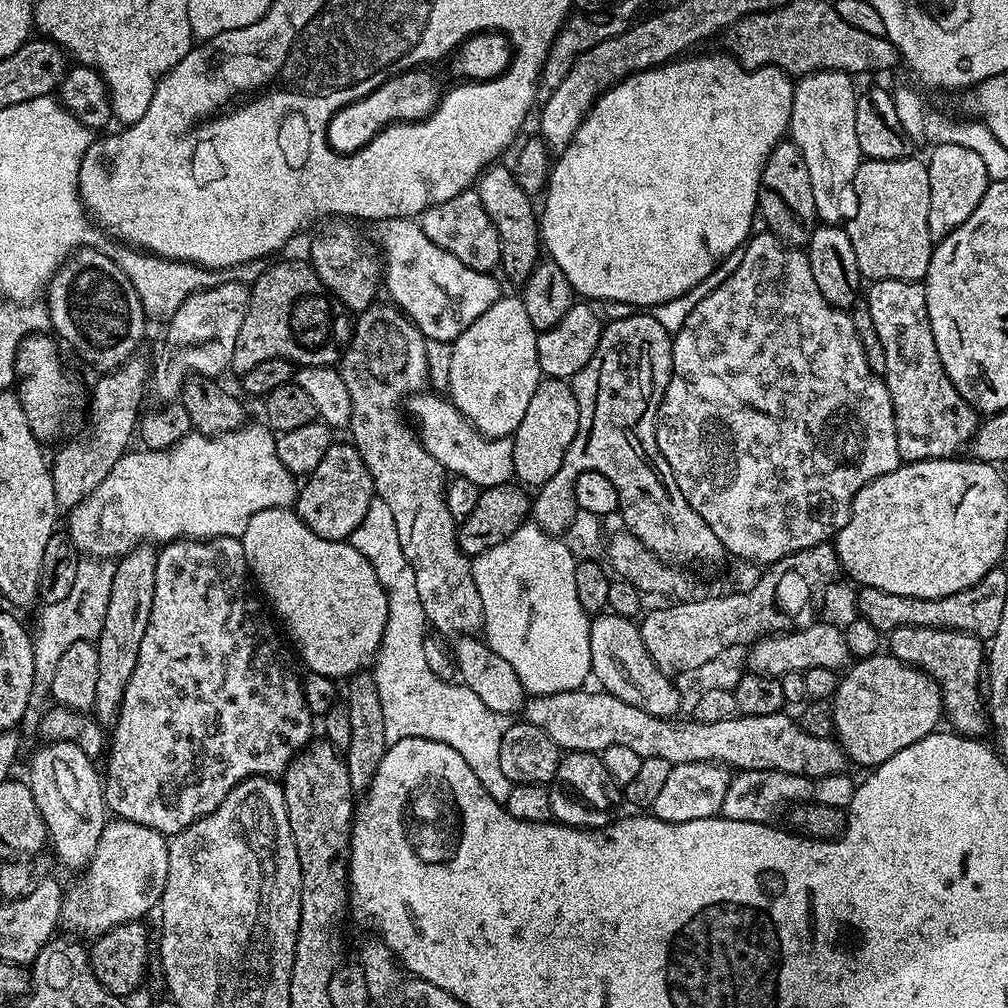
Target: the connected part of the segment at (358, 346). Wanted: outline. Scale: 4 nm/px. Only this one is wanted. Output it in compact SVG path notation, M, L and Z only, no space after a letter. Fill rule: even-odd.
M373 303L356 316L356 324L354 320L338 361L338 371L342 374L346 390L350 390L352 399L350 440L356 449L356 455L362 458L370 474L375 495L386 502L386 506L390 506L390 514L394 514L398 542L402 542L402 554L412 563L414 578L418 584L418 598L422 598L422 610L426 610L429 625L440 632L472 634L484 622L482 598L478 598L478 590L472 581L469 557L460 551L457 521L453 520L448 503L444 500L446 473L442 465L425 450L417 433L404 425L404 420L396 409L403 402L404 396L412 396L424 387L429 387L426 342L412 323L401 319L395 307L384 304Z

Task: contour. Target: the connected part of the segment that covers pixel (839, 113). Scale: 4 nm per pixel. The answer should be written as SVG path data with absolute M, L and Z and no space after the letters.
M809 72L795 81L792 93L790 139L800 147L806 170L810 170L816 215L828 226L843 225L858 214L854 178L862 157L858 134L854 134L858 88L852 85L852 80L847 72Z

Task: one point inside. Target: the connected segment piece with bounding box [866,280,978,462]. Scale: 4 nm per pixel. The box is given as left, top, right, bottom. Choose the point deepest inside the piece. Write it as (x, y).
(932, 421)

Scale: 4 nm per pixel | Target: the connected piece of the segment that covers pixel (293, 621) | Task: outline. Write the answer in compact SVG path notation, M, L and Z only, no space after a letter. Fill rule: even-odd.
M291 507L267 508L254 514L242 539L251 579L260 583L263 599L272 603L277 618L296 643L308 672L317 672L333 682L340 682L343 676L352 678L373 663L386 626L388 599L372 567L351 543L327 540L314 534Z

